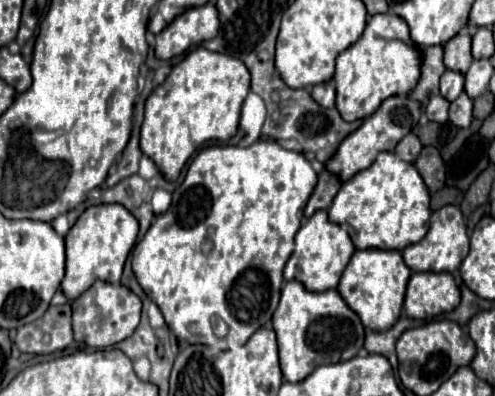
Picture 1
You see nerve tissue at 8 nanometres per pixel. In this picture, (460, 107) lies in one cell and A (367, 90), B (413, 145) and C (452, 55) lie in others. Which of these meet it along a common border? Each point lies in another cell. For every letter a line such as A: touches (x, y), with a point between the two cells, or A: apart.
A: apart
B: apart
C: apart

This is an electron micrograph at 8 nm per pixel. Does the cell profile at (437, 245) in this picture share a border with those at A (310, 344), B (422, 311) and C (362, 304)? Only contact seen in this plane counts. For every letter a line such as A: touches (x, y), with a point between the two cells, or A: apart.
A: apart
B: touches (434, 271)
C: touches (405, 262)

